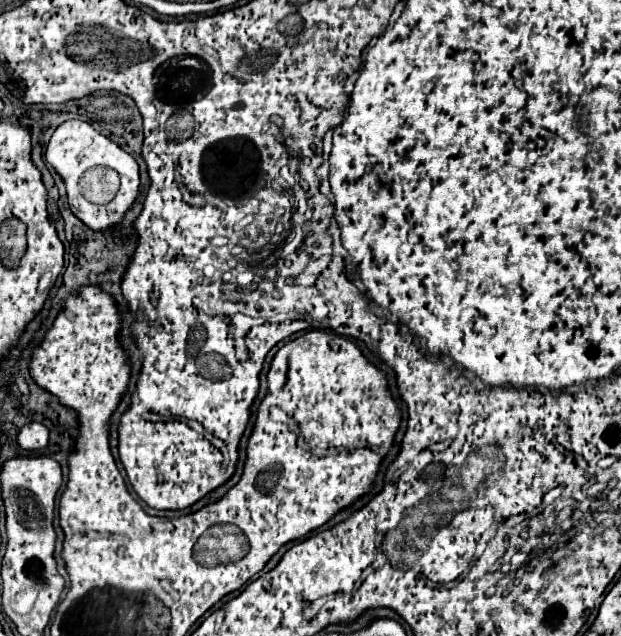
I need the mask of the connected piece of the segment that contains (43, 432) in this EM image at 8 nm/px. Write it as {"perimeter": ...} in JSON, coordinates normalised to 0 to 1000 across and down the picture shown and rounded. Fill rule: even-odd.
{"perimeter":[[[48,664],[32,673],[27,697],[39,708],[64,708],[77,698],[77,673],[61,664]]]}

